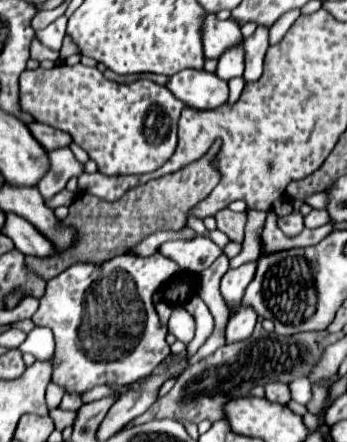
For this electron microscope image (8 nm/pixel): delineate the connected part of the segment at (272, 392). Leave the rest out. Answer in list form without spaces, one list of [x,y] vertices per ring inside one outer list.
[[[268,382],[264,386],[264,398],[270,400],[270,402],[280,402],[280,404],[286,404],[290,400],[290,390],[286,384],[282,382]]]

